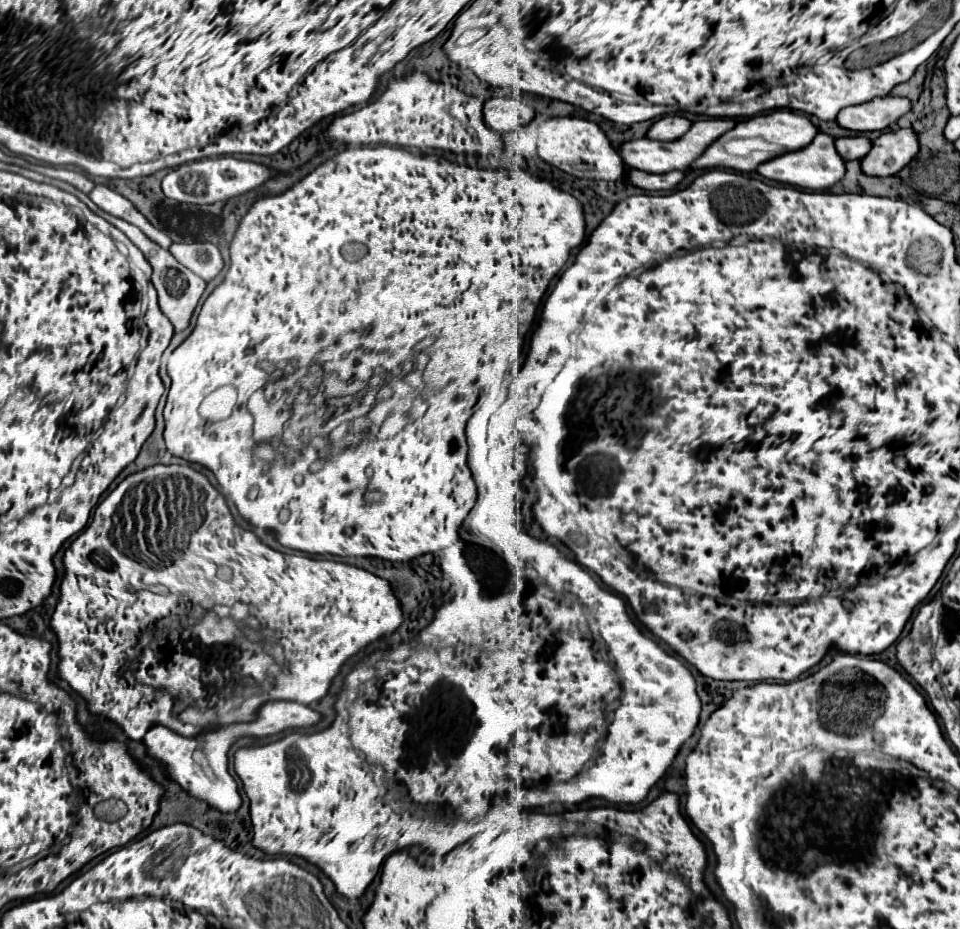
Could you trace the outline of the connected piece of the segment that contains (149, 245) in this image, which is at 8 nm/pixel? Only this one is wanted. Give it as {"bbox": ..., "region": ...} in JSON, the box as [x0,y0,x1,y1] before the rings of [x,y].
{"bbox":[92,203,206,333],"region":[[[92,203],[92,207],[94,207],[92,211],[94,211],[96,215],[102,215],[106,221],[110,221],[114,227],[118,227],[118,229],[144,253],[144,257],[148,259],[148,263],[150,263],[152,269],[154,269],[154,273],[152,273],[152,283],[154,283],[154,287],[156,287],[156,291],[158,291],[158,303],[160,303],[162,313],[170,319],[170,323],[174,325],[174,331],[176,331],[176,333],[180,333],[182,329],[186,329],[188,323],[190,323],[190,317],[192,317],[192,313],[194,313],[194,309],[196,309],[196,303],[198,303],[198,299],[200,299],[202,293],[204,293],[206,281],[200,279],[200,277],[196,277],[196,275],[194,275],[192,271],[188,271],[182,263],[178,263],[170,251],[160,249],[160,245],[156,245],[152,239],[148,239],[138,227],[130,225],[128,221],[124,221],[124,219],[120,219],[120,217],[114,217],[114,215],[102,211],[102,209],[96,207],[94,203]]]}

